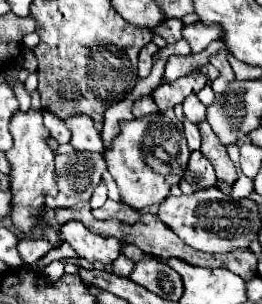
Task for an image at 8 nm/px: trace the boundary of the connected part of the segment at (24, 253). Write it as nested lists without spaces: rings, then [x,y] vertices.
[[[22,238],[18,242],[18,254],[20,258],[26,262],[26,264],[32,264],[32,260],[38,260],[42,258],[42,252],[48,252],[52,248],[58,248],[58,246],[52,246],[48,240],[30,240],[30,238]]]

